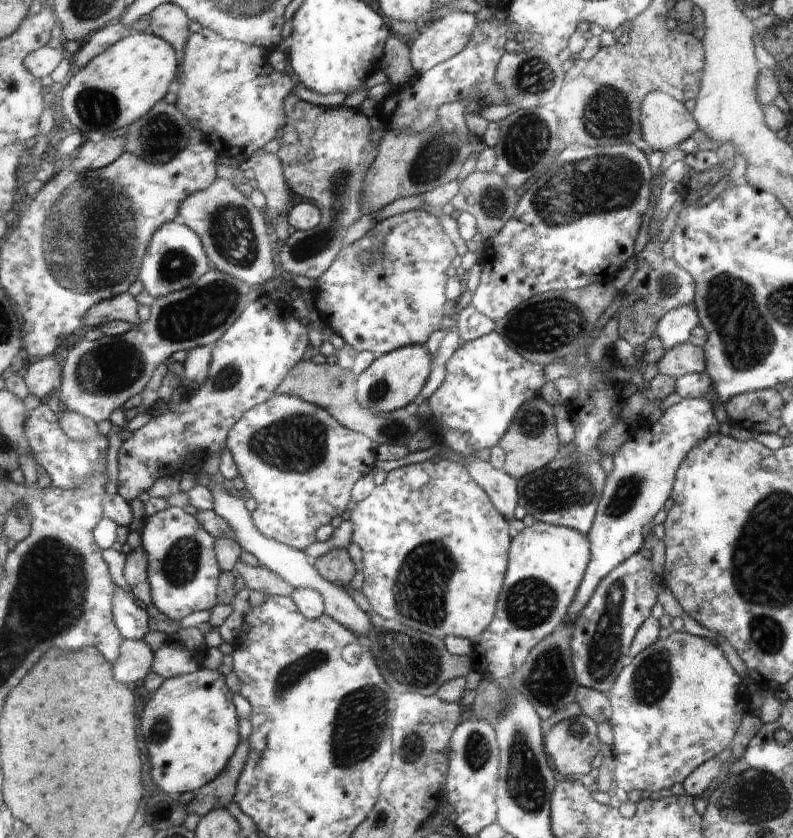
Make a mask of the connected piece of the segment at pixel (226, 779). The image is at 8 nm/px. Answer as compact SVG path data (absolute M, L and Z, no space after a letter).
M241 742L237 754L229 762L228 768L216 780L209 782L200 789L200 793L188 804L188 812L200 816L207 815L211 810L224 809L230 802L235 802L238 782L242 776L242 769L247 762L249 744Z

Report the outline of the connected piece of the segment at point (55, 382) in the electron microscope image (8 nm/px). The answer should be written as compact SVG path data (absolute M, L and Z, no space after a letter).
M44 358L36 362L26 376L27 383L34 395L43 401L56 395L63 383L63 367L54 358Z

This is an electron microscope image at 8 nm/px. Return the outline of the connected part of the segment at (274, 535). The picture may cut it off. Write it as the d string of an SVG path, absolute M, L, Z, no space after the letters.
M276 393L272 400L268 400L266 403L259 404L250 411L246 411L241 422L233 428L233 432L229 436L228 449L232 451L238 463L243 481L245 482L246 492L250 492L250 496L257 502L256 509L251 512L251 519L254 526L266 538L302 552L305 552L310 544L314 544L314 541L316 541L316 531L321 526L330 525L334 516L344 514L344 510L350 504L350 490L352 490L352 486L356 484L358 478L362 478L364 474L368 474L374 468L374 460L376 460L374 454L372 454L372 442L368 440L367 436L353 429L348 430L345 425L334 420L334 417L320 405L314 404L312 401L302 400L299 396L291 395L290 393Z

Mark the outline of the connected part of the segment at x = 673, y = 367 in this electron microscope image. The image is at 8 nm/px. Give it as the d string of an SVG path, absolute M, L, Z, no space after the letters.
M690 342L679 344L665 351L656 363L658 372L674 377L701 373L706 370L705 349Z

